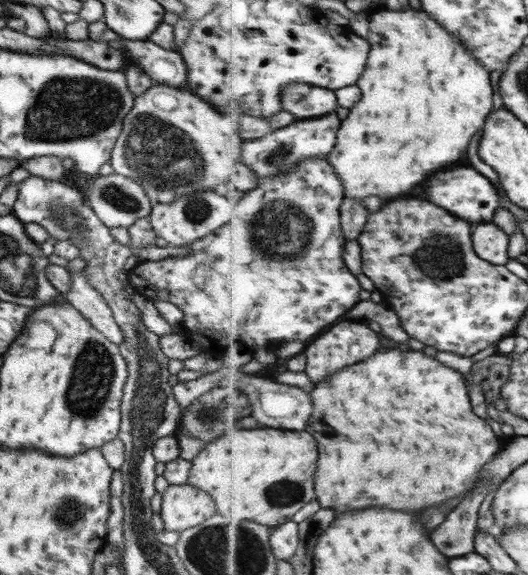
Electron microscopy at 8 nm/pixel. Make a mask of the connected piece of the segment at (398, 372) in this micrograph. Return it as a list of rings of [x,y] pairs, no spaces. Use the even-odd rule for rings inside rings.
[[[404,350],[378,352],[370,360],[362,362],[358,366],[350,366],[344,372],[336,374],[332,380],[322,382],[320,388],[314,390],[314,404],[316,402],[318,404],[316,404],[316,412],[314,412],[308,432],[316,432],[316,438],[320,440],[320,452],[322,452],[320,466],[322,468],[318,472],[318,498],[324,504],[324,508],[336,510],[338,516],[352,512],[352,510],[366,510],[366,508],[390,508],[390,510],[414,510],[416,512],[416,510],[444,504],[454,498],[462,498],[472,488],[476,488],[480,472],[484,470],[484,466],[488,462],[492,462],[496,458],[498,452],[503,451],[505,443],[494,432],[494,428],[474,412],[472,396],[470,396],[468,388],[469,384],[465,375],[458,370],[444,366],[442,362],[436,360],[436,357],[430,358],[424,352],[404,352]]]

